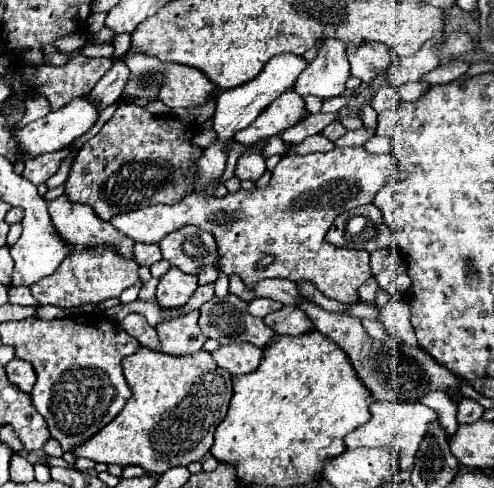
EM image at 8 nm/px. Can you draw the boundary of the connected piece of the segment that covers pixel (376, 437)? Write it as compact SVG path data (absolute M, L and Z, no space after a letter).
M372 402L370 404L372 418L364 424L346 434L344 442L346 448L386 448L398 452L400 468L408 470L414 464L414 456L418 452L418 444L422 442L422 436L426 436L430 424L438 420L438 412L420 404L420 402Z

